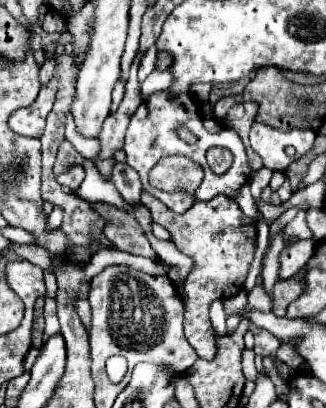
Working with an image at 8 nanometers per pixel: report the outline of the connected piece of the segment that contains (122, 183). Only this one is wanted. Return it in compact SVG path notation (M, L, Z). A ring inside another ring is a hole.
M116 162L114 170L112 170L112 182L128 204L138 204L140 202L142 184L140 184L140 176L134 168L130 168L124 162Z

